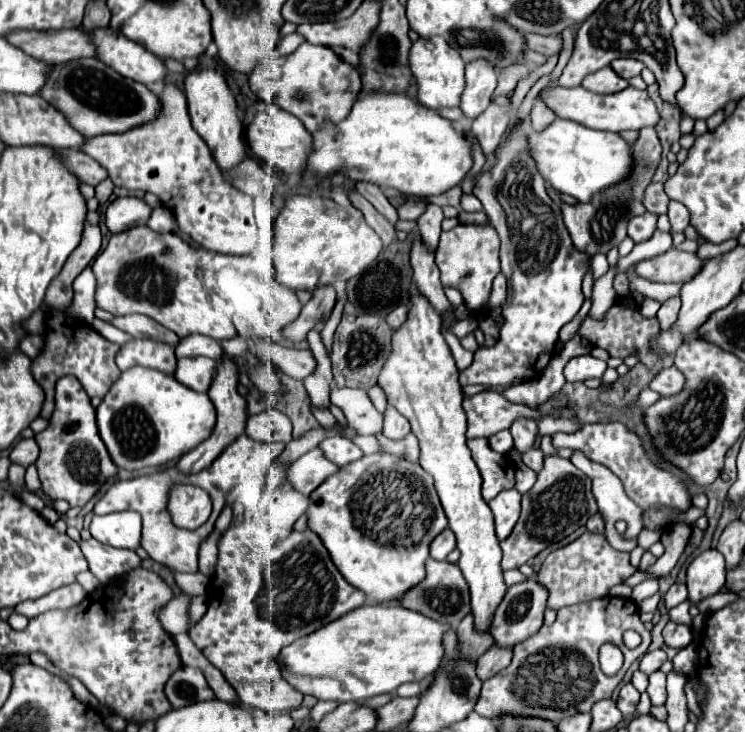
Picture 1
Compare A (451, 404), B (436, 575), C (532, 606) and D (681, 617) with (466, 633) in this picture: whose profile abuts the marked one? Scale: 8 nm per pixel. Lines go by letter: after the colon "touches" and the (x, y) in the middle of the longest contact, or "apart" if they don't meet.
A: touches (473, 625)
B: touches (462, 619)
C: touches (491, 637)
D: apart

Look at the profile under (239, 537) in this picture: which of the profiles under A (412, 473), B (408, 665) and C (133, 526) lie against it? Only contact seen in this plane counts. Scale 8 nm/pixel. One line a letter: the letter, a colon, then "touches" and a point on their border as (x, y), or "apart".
A: touches (335, 565)
B: touches (302, 637)
C: apart

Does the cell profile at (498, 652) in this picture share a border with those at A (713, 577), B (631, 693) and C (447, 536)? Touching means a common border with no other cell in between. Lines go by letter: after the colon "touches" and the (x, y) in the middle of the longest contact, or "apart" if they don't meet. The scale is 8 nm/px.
A: apart
B: apart
C: apart

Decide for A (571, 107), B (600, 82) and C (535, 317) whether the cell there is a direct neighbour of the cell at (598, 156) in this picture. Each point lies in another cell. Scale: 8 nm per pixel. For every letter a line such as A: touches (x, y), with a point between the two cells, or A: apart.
A: touches (586, 125)
B: apart
C: touches (534, 161)

